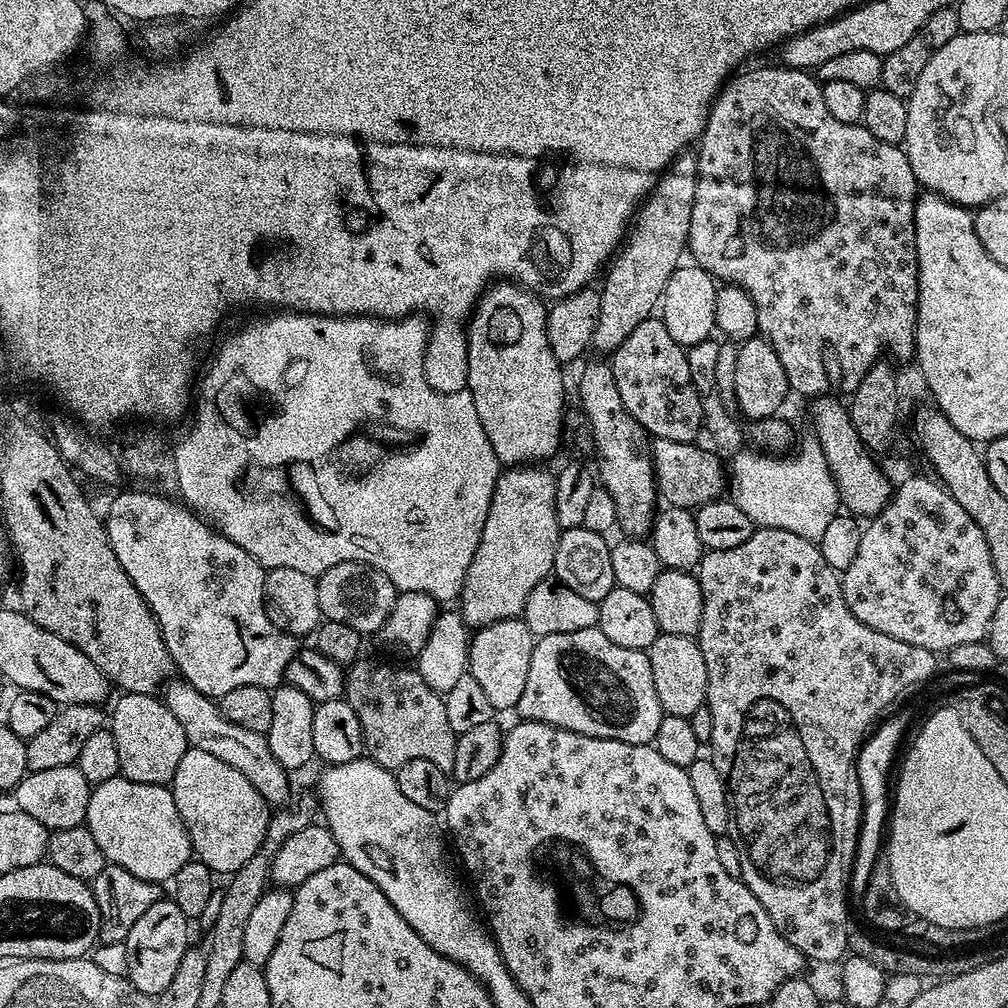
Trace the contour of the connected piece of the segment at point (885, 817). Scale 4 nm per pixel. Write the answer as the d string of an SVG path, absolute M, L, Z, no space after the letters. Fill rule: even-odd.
M897 711L889 715L865 739L860 746L860 757L856 760L856 773L860 779L860 798L862 801L862 819L860 834L855 841L856 861L850 864L850 892L853 897L862 898L866 894L866 882L870 882L870 870L874 862L881 855L882 841L886 836L886 825L890 820L890 780L888 784L888 771L892 768L892 759L896 756L896 747L908 728L908 716Z

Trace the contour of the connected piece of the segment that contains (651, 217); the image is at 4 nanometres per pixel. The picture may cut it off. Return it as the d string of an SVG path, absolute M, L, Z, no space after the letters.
M681 154L672 162L671 168L667 169L657 180L656 185L652 187L652 191L648 193L644 203L636 209L635 217L625 235L623 244L620 245L615 256L612 257L610 263L607 265L606 271L603 273L602 281L604 280L604 288L599 289L600 294L600 309L598 310L598 326L594 326L594 334L592 335L591 347L597 348L597 353L611 354L618 350L618 346L622 346L622 342L626 342L626 338L630 338L630 333L638 326L638 322L649 319L659 309L664 295L664 288L670 282L670 278L674 274L674 270L681 267L682 260L680 255L685 255L688 246L688 234L690 232L690 214L694 208L694 190L696 189L696 156L690 154Z

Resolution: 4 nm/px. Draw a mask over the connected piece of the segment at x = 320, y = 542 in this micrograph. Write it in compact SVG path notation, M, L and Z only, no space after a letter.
M280 310L268 315L272 316L252 320L245 328L230 333L228 340L221 342L208 373L199 377L194 392L194 407L190 412L192 425L174 446L177 462L174 484L180 487L183 501L207 517L226 539L242 546L242 550L246 550L246 554L250 554L266 570L287 566L290 570L299 570L302 574L318 578L330 570L330 566L358 562L386 574L397 593L417 592L438 602L455 601L464 585L466 570L470 570L474 550L478 550L482 526L486 526L490 498L502 465L494 454L494 446L490 446L490 438L486 438L486 430L482 430L482 421L478 419L478 410L474 410L471 394L466 390L439 392L426 382L424 351L428 345L429 321L420 314L395 320L379 316L317 316L315 312L295 310Z

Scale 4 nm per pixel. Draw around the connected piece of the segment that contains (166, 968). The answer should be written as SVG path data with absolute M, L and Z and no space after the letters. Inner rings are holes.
M161 898L130 926L130 934L124 940L126 954L130 958L127 979L142 994L158 998L166 986L170 986L178 966L182 963L182 958L187 954L190 941L188 941L188 924L190 917L182 914L174 901Z

